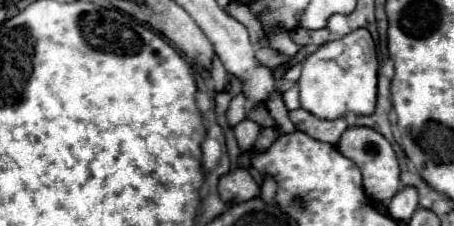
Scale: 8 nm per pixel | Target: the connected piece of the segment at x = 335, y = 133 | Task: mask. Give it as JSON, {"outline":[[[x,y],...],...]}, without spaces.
{"outline":[[[297,109],[291,113],[295,113],[295,125],[299,125],[299,131],[307,133],[313,139],[331,143],[331,145],[337,145],[343,131],[347,129],[347,119],[323,121],[323,119],[317,119],[315,115],[309,115],[309,111],[305,109]]]}

